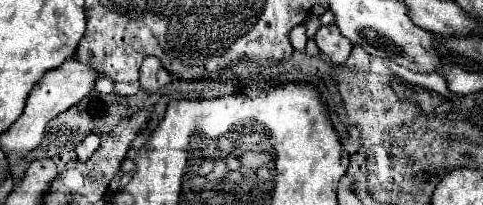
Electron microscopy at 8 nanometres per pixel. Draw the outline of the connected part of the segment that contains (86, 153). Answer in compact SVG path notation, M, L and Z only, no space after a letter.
M90 133L90 135L86 135L86 139L76 147L76 153L78 153L78 161L88 161L92 155L94 155L94 151L98 149L98 145L100 145L100 135L96 135L96 133Z

